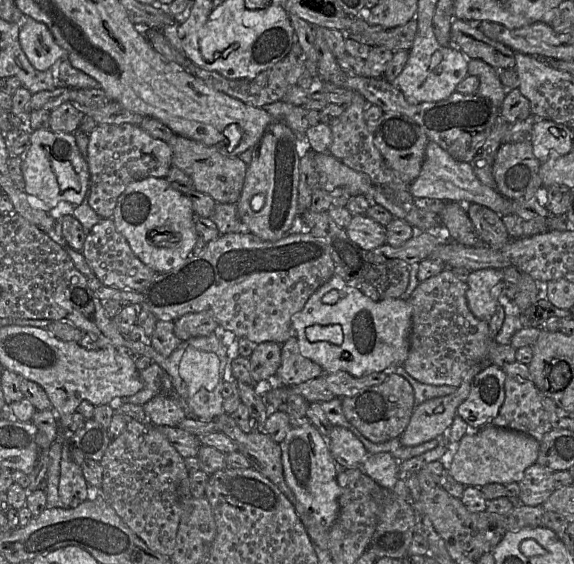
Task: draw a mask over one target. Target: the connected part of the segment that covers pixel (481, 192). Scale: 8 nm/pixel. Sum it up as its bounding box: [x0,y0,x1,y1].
[409,141,513,217]

